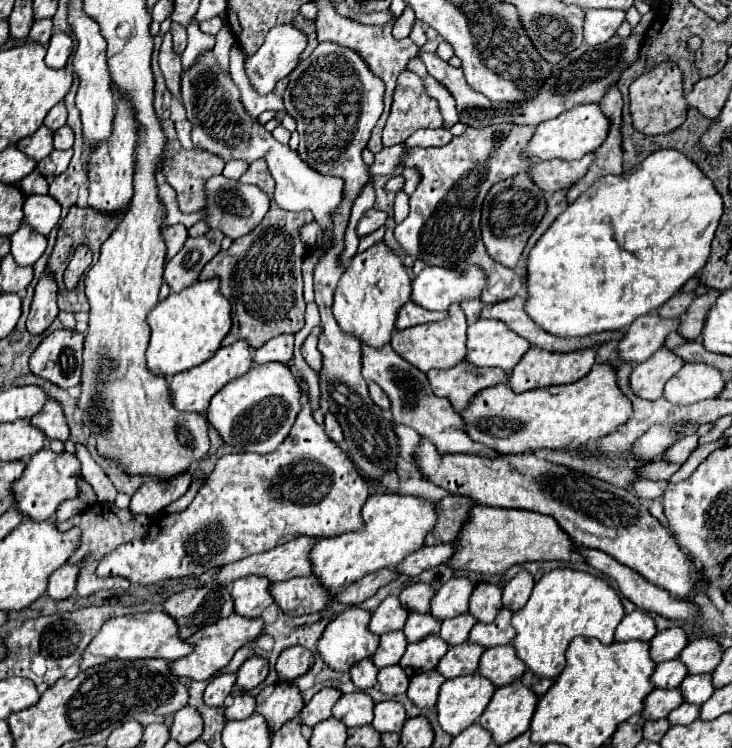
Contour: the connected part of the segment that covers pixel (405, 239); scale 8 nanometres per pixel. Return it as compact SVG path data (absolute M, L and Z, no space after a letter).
M467 126L467 132L455 136L449 144L439 148L411 148L405 158L401 158L401 144L383 148L379 154L375 154L375 160L369 166L369 172L373 176L393 175L397 164L415 166L421 172L421 182L411 196L411 212L401 224L397 224L395 238L407 256L415 260L419 258L429 266L465 270L469 264L481 264L489 274L489 284L481 296L481 300L487 304L517 296L519 276L515 270L509 270L489 258L479 230L481 204L495 182L531 170L535 162L529 162L529 158L523 156L529 140L529 126Z

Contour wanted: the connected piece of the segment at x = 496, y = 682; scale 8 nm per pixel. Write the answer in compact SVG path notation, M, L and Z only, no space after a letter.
M505 644L485 650L481 654L477 672L483 674L487 680L491 680L495 688L501 688L505 684L519 680L525 672L525 664L517 658L513 646Z

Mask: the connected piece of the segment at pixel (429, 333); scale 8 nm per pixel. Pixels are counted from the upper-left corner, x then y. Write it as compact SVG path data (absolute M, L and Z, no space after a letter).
M459 304L449 308L449 316L441 322L421 324L405 330L395 330L391 334L391 348L405 358L409 364L419 368L421 372L429 372L433 368L453 368L465 360L465 338L467 338L467 320Z

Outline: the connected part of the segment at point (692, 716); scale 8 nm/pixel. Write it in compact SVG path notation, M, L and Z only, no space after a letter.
M681 704L681 706L677 706L673 712L669 712L669 716L667 716L667 720L669 720L669 724L671 726L675 726L675 724L691 724L691 722L695 722L699 718L699 706L693 706L693 704Z

